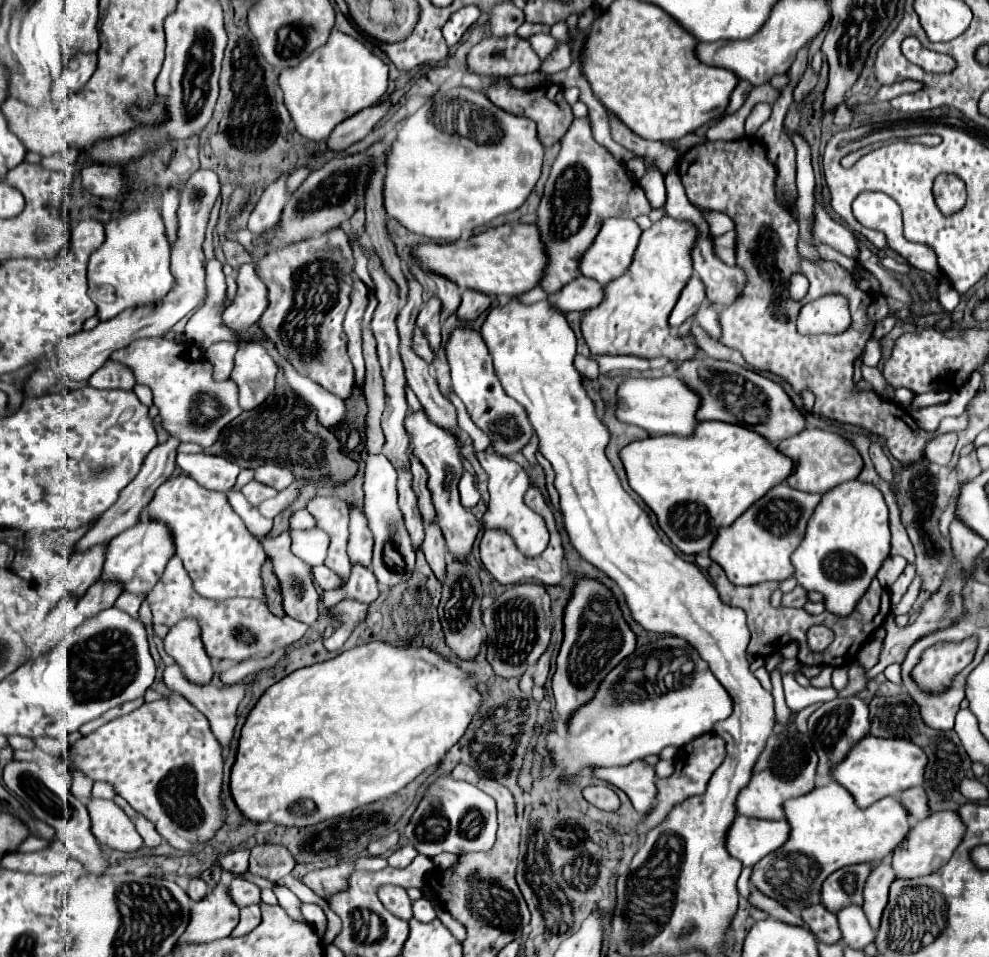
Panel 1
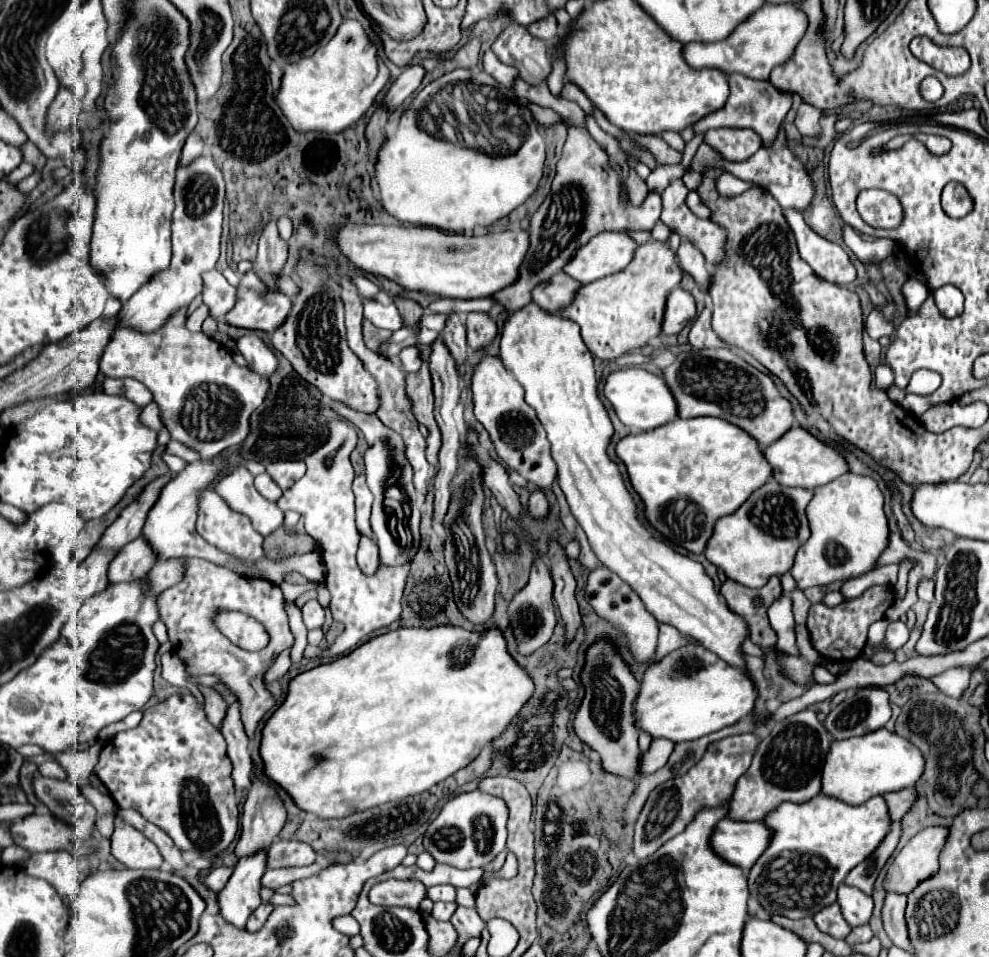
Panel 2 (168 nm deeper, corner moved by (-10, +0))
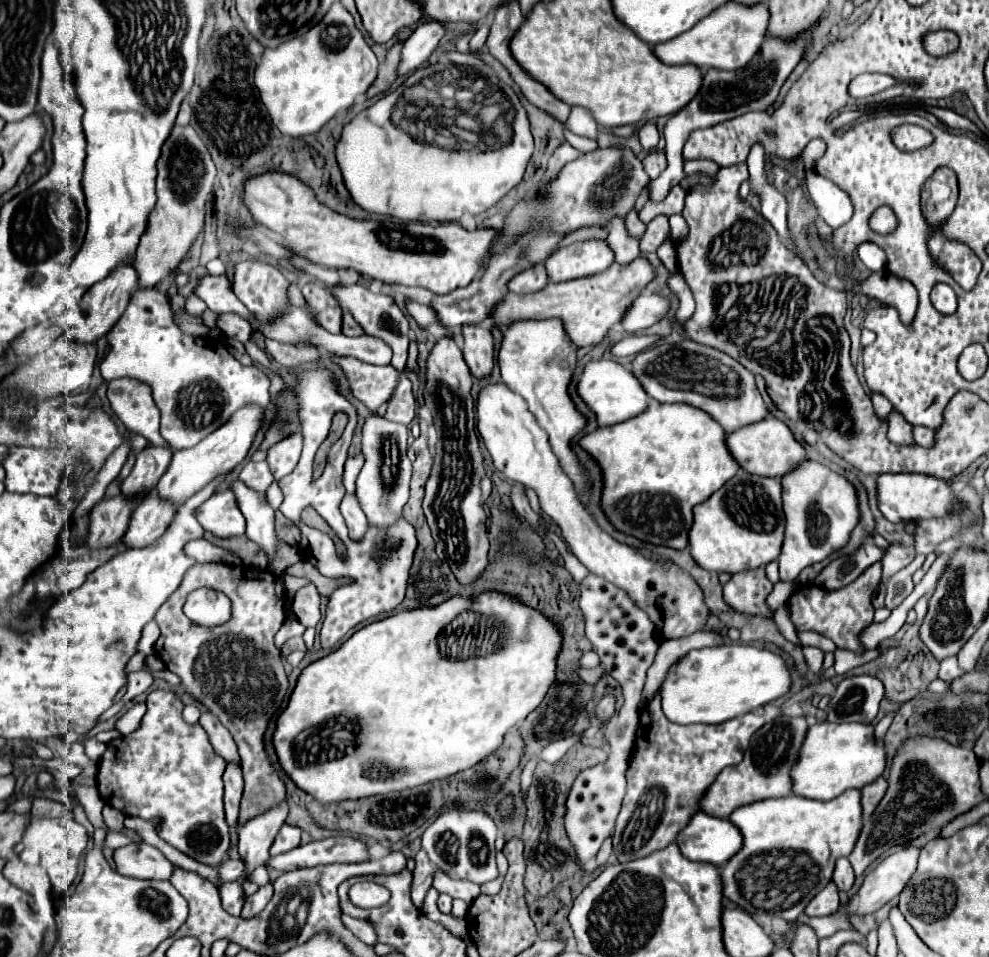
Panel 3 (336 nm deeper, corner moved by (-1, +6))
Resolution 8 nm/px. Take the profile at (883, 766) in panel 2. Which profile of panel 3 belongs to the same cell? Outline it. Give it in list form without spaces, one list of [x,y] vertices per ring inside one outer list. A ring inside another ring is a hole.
[[[821,722],[807,728],[807,740],[791,770],[793,794],[813,800],[833,800],[849,788],[863,788],[885,768],[885,746],[873,736],[871,724]]]

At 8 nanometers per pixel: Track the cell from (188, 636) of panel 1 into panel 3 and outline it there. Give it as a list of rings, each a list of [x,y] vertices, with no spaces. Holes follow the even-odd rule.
[[[207,710],[201,714],[201,720],[199,724],[205,728],[209,740],[211,740],[211,746],[215,748],[215,752],[229,764],[241,764],[241,758],[239,758],[239,752],[237,752],[237,744],[235,740],[229,736],[229,730],[219,724],[219,720],[209,714]]]

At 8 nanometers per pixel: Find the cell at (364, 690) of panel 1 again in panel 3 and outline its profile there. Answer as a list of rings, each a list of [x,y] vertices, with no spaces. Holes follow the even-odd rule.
[[[497,590],[481,592],[477,596],[453,596],[445,600],[443,604],[435,608],[415,608],[415,610],[403,610],[393,616],[387,616],[383,620],[371,622],[363,626],[359,632],[355,632],[339,650],[327,654],[325,658],[309,664],[291,694],[291,700],[285,708],[285,712],[277,720],[277,730],[273,734],[273,744],[279,756],[279,764],[283,770],[291,776],[291,780],[311,794],[317,802],[329,804],[329,802],[343,802],[343,800],[359,800],[363,796],[375,796],[375,794],[389,794],[403,788],[415,788],[419,784],[427,784],[431,780],[453,776],[461,770],[471,768],[475,762],[481,762],[485,756],[493,754],[501,742],[503,736],[517,724],[525,720],[539,704],[543,702],[543,696],[549,692],[551,684],[555,682],[555,670],[557,670],[557,656],[559,648],[563,644],[563,638],[559,636],[559,626],[551,622],[545,614],[539,610],[523,604],[519,596],[515,594],[503,594]],[[461,612],[467,612],[467,636],[451,636],[451,656],[441,652],[439,648],[439,636],[443,634],[445,626],[453,622]]]

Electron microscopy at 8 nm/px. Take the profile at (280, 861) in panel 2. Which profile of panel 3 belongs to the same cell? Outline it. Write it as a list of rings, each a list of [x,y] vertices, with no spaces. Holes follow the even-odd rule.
[[[283,824],[283,828],[279,830],[279,834],[275,836],[275,842],[271,846],[271,856],[289,852],[291,848],[297,848],[301,842],[301,828],[291,826],[291,824]]]

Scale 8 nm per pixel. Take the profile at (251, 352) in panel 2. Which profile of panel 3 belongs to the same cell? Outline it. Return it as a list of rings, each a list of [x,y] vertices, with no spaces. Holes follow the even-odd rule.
[[[219,314],[217,316],[217,326],[221,328],[221,332],[229,338],[237,338],[239,342],[247,342],[251,336],[251,324],[239,316],[239,314]]]

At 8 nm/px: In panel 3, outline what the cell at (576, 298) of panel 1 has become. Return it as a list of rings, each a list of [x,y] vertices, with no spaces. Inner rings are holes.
[[[533,264],[531,268],[519,272],[511,282],[507,282],[507,288],[515,294],[531,294],[537,290],[543,290],[547,286],[547,272],[543,264]]]

